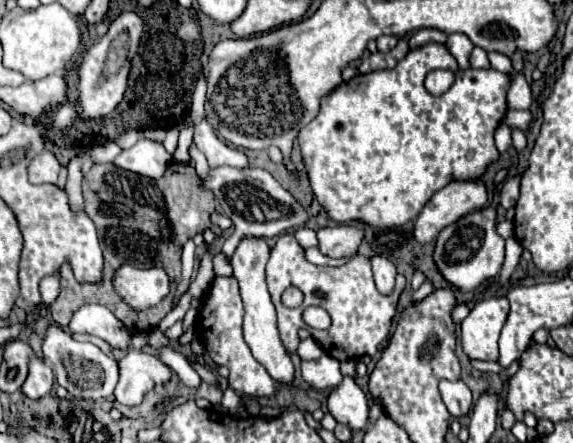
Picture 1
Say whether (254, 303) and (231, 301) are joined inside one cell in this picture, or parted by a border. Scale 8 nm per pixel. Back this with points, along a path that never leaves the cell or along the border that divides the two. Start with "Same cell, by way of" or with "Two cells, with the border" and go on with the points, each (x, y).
Two cells, with the border (233, 275), (237, 279), (239, 294), (241, 294), (243, 306), (245, 306), (243, 322), (245, 342), (249, 345), (253, 356), (256, 358)

